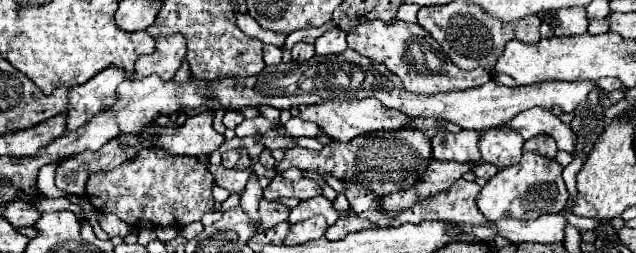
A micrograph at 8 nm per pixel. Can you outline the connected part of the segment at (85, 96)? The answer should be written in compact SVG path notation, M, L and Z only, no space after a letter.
M105 68L99 76L93 76L87 84L69 88L67 106L67 130L77 130L89 118L93 118L101 108L115 102L115 88L125 80L121 68Z

